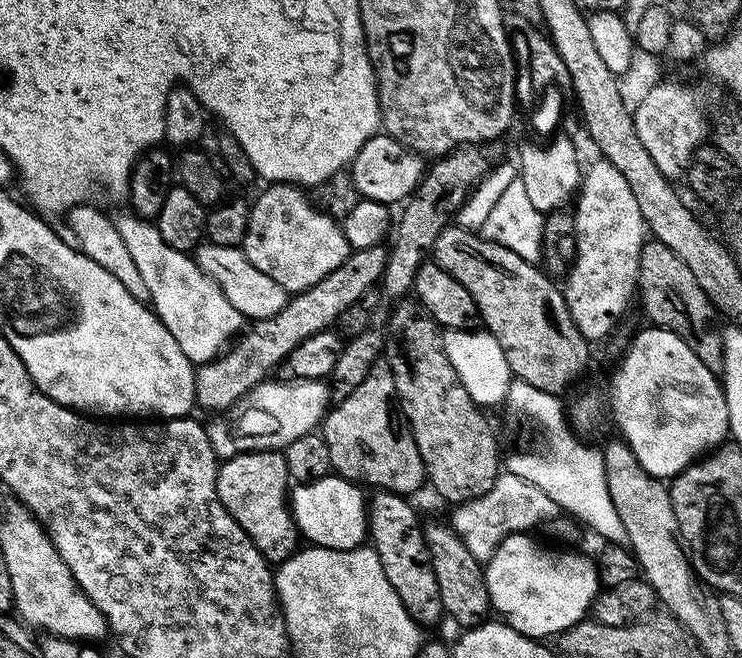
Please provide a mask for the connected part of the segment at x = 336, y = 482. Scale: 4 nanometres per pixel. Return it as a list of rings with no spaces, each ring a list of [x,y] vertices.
[[[329,474],[313,484],[296,484],[290,492],[292,516],[296,519],[299,535],[317,548],[350,550],[359,548],[368,536],[368,506],[361,485]]]

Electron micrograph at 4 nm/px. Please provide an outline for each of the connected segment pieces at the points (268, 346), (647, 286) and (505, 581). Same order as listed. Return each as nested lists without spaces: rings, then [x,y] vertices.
[[[387,247],[357,248],[338,270],[330,270],[322,282],[289,298],[278,314],[251,321],[215,360],[196,368],[196,404],[204,407],[208,414],[219,414],[238,403],[251,388],[265,383],[279,369],[290,350],[310,338],[310,334],[331,329],[366,290],[376,288],[381,283],[387,261]]]
[[[648,238],[644,241],[644,249],[640,255],[640,269],[636,278],[638,304],[644,311],[649,325],[670,330],[670,334],[678,334],[694,354],[698,354],[698,362],[710,371],[719,373],[724,367],[724,337],[721,325],[716,325],[718,311],[712,299],[698,286],[698,278],[690,271],[690,266],[670,250],[661,240]]]
[[[514,532],[506,537],[486,562],[484,577],[493,609],[497,613],[500,611],[504,615],[501,617],[514,630],[518,630],[523,636],[552,638],[579,624],[589,615],[592,602],[602,585],[596,577],[596,566],[591,559],[587,560],[576,552],[555,552],[552,548],[543,548],[534,537],[535,535],[523,532]]]

